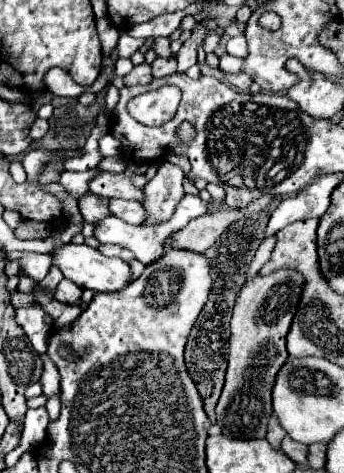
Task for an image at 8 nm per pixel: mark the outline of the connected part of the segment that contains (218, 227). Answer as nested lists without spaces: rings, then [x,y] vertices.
[[[261,196],[245,208],[207,212],[205,216],[199,216],[199,218],[191,220],[185,228],[175,232],[173,248],[205,252],[225,232],[225,228],[229,228],[229,224],[233,224],[233,220],[241,220],[245,216],[253,216],[253,214],[269,208],[271,200],[273,200],[273,196]]]

